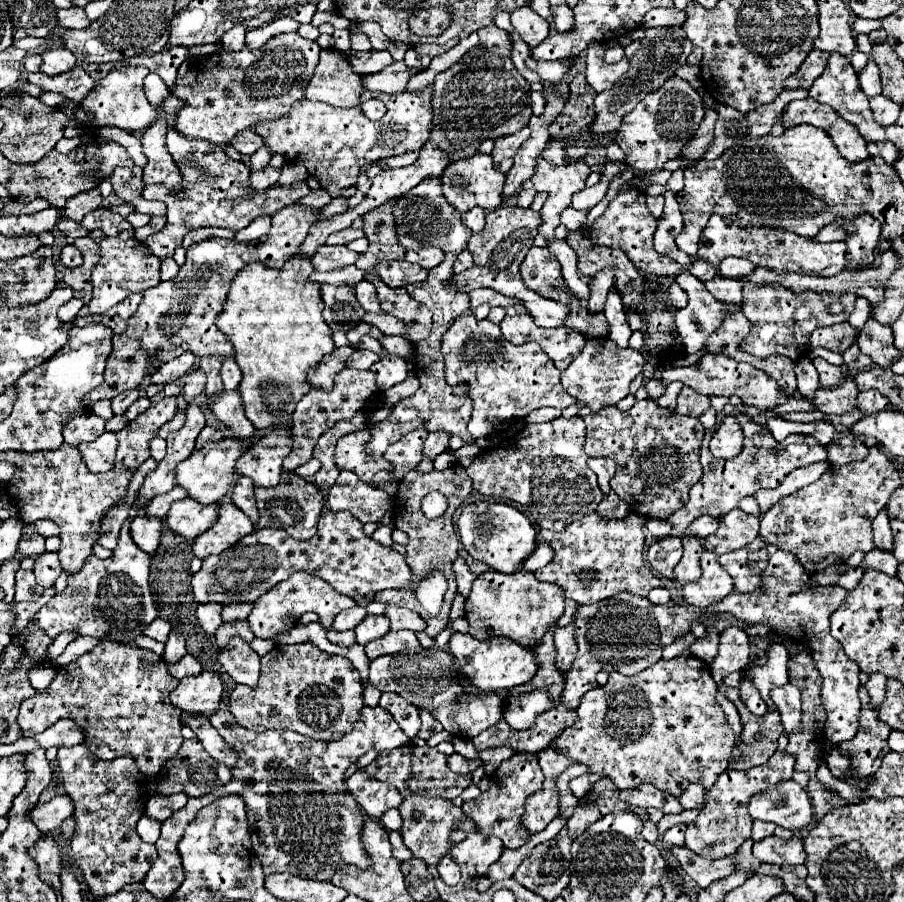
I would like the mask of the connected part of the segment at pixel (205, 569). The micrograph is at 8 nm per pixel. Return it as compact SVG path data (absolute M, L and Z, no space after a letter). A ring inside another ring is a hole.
M324 510L318 520L318 532L310 540L296 540L284 530L262 528L244 536L226 552L204 558L202 568L192 576L192 592L198 604L220 602L222 606L230 606L256 602L264 592L272 590L296 570L306 570L324 578L336 592L358 600L360 606L366 606L378 590L410 586L410 592L430 616L440 614L442 600L448 590L444 572L432 570L416 582L406 560L396 550L366 536L362 524L354 516L348 516L348 512Z

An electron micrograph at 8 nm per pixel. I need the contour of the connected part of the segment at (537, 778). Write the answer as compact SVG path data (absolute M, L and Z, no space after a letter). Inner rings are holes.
M514 754L510 760L504 760L492 774L490 774L490 788L482 792L476 800L464 802L462 810L464 814L476 824L476 830L482 834L498 836L502 842L510 842L506 846L522 846L530 840L530 832L522 826L524 816L524 804L530 794L538 792L542 788L544 774L538 766L538 760L534 754Z

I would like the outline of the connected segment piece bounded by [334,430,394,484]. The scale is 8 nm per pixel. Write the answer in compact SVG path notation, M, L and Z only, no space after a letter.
M362 430L362 432L354 432L354 434L348 434L344 438L338 440L336 444L336 454L334 454L334 460L336 460L336 466L342 470L350 470L354 472L362 482L366 484L372 484L374 476L380 472L380 470L386 470L388 474L392 474L392 464L388 460L372 460L366 452L364 452L364 442L366 442L366 436L370 436L370 430Z

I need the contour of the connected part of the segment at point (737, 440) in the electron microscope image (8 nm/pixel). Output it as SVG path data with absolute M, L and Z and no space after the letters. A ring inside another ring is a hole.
M728 416L710 440L710 452L716 458L732 458L742 448L742 432L736 428L736 418Z

